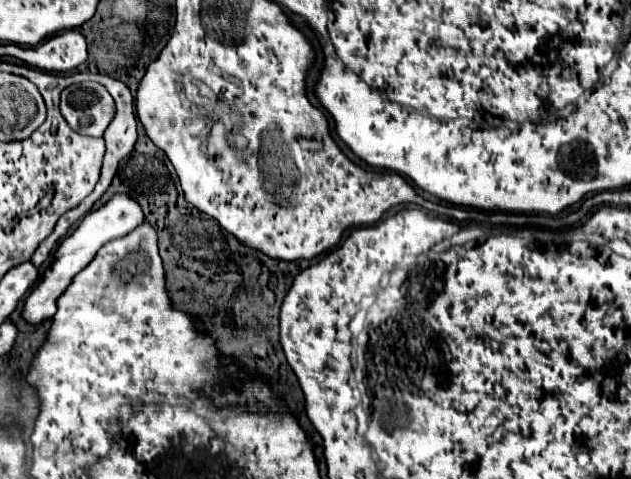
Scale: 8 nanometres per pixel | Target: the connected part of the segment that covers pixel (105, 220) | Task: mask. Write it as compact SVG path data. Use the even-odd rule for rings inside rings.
M114 194L100 210L90 212L80 226L74 230L74 234L70 234L68 238L62 240L62 244L58 246L52 264L46 268L42 282L30 292L26 306L24 306L24 318L32 324L40 324L46 318L52 318L56 314L56 302L58 298L64 294L64 290L70 286L72 278L86 268L92 258L96 256L96 252L110 240L126 236L128 232L132 232L140 222L144 220L144 212L140 210L140 206L136 206L136 202L132 202L132 198L128 198L128 194Z

